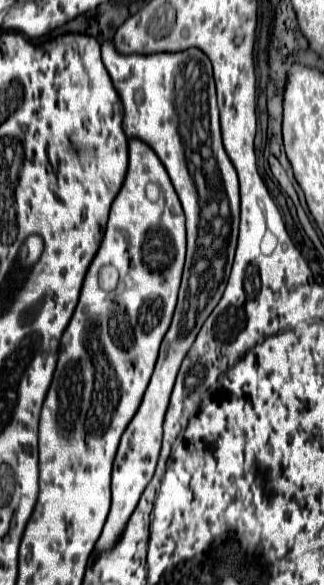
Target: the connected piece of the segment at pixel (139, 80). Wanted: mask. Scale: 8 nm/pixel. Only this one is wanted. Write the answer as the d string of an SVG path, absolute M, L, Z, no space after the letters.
M113 40L101 44L103 64L123 100L125 120L123 130L127 138L143 140L163 162L169 178L177 190L187 218L187 262L183 282L179 290L179 302L169 332L161 344L159 360L145 392L145 398L123 432L117 458L113 464L111 480L111 512L95 544L93 556L109 552L121 540L121 534L145 490L153 478L159 448L161 448L161 424L169 404L175 376L181 360L191 348L201 324L213 312L223 296L239 236L239 182L237 172L227 158L221 132L219 112L215 96L215 80L209 58L197 48L183 52L159 52L159 54L119 54Z

